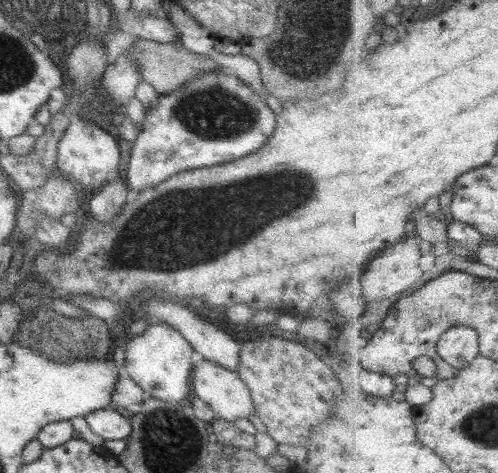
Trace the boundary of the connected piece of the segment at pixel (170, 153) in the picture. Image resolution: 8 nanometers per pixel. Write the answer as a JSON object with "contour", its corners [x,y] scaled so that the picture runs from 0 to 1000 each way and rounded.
{"contour":[[[414,150],[363,186],[317,203],[315,224],[293,233],[289,264],[265,300],[253,393],[279,406],[309,395],[363,362],[464,342],[512,321],[538,298],[554,243],[518,199],[474,161]]]}

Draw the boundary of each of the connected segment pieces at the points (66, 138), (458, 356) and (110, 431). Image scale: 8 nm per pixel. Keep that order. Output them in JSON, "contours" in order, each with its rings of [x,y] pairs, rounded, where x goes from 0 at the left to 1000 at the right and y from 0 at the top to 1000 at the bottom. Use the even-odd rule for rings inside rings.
{"contours":[[[[153,245],[139,256],[135,271],[120,288],[112,313],[110,355],[133,376],[151,381],[179,408],[199,402],[223,374],[239,347],[235,292],[195,268],[189,258]]],[[[930,687],[904,693],[882,717],[880,746],[924,786],[966,751],[960,700]]],[[[221,860],[181,871],[169,886],[181,913],[207,930],[249,928],[263,913],[257,886]]]]}

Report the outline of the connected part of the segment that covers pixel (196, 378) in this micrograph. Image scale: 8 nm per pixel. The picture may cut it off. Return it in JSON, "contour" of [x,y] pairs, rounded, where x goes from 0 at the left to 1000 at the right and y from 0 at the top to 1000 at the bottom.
{"contour":[[[410,761],[386,776],[384,833],[402,841],[440,886],[470,892],[474,884],[498,884],[510,875],[508,852],[492,810],[478,789]]]}

